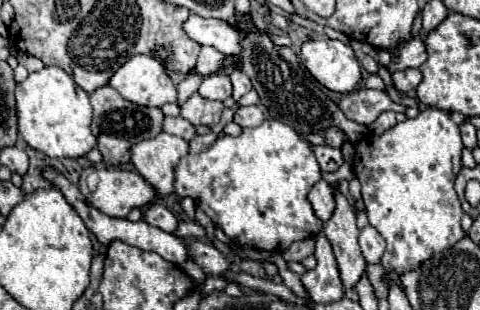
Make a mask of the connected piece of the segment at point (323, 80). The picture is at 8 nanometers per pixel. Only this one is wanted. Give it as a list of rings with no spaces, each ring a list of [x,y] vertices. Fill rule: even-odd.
[[[308,40],[300,50],[302,64],[328,90],[348,94],[360,82],[360,64],[354,50],[340,40]]]

